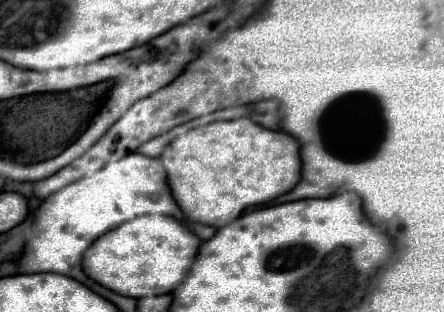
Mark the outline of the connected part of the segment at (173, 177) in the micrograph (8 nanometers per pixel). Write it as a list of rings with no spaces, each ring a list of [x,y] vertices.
[[[251,119],[215,121],[175,137],[161,153],[167,183],[181,211],[195,223],[223,227],[245,209],[291,191],[301,177],[297,141],[281,131],[265,129]]]

